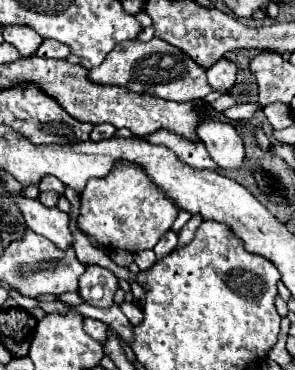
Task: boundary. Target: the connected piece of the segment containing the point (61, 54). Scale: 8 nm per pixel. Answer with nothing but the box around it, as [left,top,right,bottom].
[36,38,70,60]

